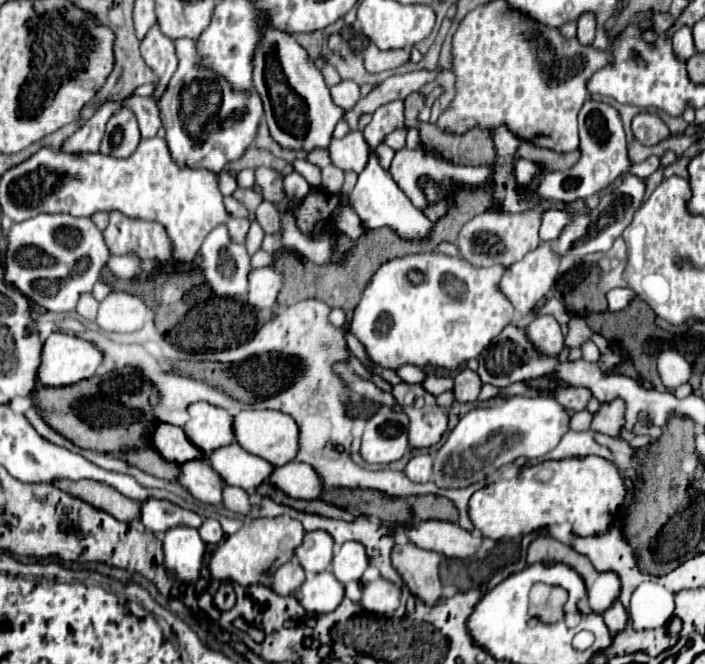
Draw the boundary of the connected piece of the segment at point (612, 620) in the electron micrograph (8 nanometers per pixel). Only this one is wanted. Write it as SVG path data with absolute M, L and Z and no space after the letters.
M616 600L614 606L608 608L602 616L604 616L604 622L606 622L610 634L622 632L622 630L626 628L626 624L628 624L628 612L626 612L624 606L620 604L620 600Z

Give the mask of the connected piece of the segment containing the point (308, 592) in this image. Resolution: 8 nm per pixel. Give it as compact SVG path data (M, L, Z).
M324 570L318 574L308 574L306 582L300 586L300 590L294 592L294 596L306 612L326 614L336 610L336 606L342 602L344 586L334 578L330 570Z

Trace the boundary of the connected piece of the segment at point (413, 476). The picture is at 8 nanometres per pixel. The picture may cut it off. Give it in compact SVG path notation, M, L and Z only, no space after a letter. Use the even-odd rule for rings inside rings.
M418 454L408 462L404 472L412 482L428 482L432 478L432 462L432 454Z

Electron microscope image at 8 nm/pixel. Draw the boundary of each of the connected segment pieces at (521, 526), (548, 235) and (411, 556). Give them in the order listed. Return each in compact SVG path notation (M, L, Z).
M600 456L564 458L564 462L540 462L522 468L516 478L498 480L472 494L470 518L486 538L516 538L540 528L570 522L576 536L604 534L614 524L616 512L626 498L624 478L614 462Z
M576 200L576 202L568 202L564 204L564 208L548 208L542 214L542 222L540 222L540 238L554 242L556 238L560 238L560 230L564 230L564 226L568 226L568 222L572 222L572 218L576 218L576 214L588 214L588 206L584 204L584 200Z
M397 527L392 564L410 588L410 592L420 598L426 606L436 606L444 598L442 582L438 574L442 556L413 544L401 527Z

